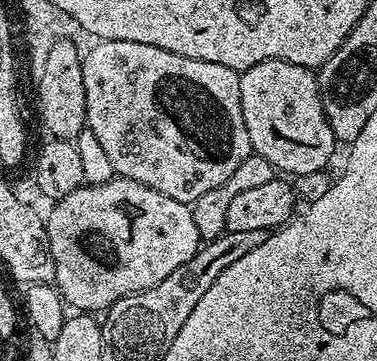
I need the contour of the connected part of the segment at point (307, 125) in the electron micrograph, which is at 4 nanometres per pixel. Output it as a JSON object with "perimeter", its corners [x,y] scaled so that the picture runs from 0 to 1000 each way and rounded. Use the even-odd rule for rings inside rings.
{"perimeter":[[[714,161],[639,197],[637,288],[666,418],[700,432],[729,474],[777,488],[873,463],[891,385],[859,321],[844,211],[825,186]]]}

